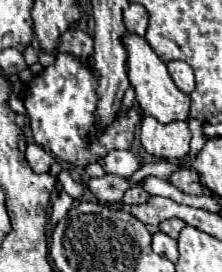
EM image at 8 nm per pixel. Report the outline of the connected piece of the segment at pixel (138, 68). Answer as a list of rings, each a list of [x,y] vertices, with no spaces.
[[[126,32],[122,36],[122,42],[124,42],[124,48],[128,52],[128,78],[130,78],[134,92],[136,92],[136,102],[140,104],[144,114],[154,116],[162,124],[168,124],[174,120],[188,120],[190,96],[176,88],[176,84],[172,82],[172,78],[166,70],[166,64],[156,56],[156,52],[152,52],[146,38],[132,34],[132,32]]]

